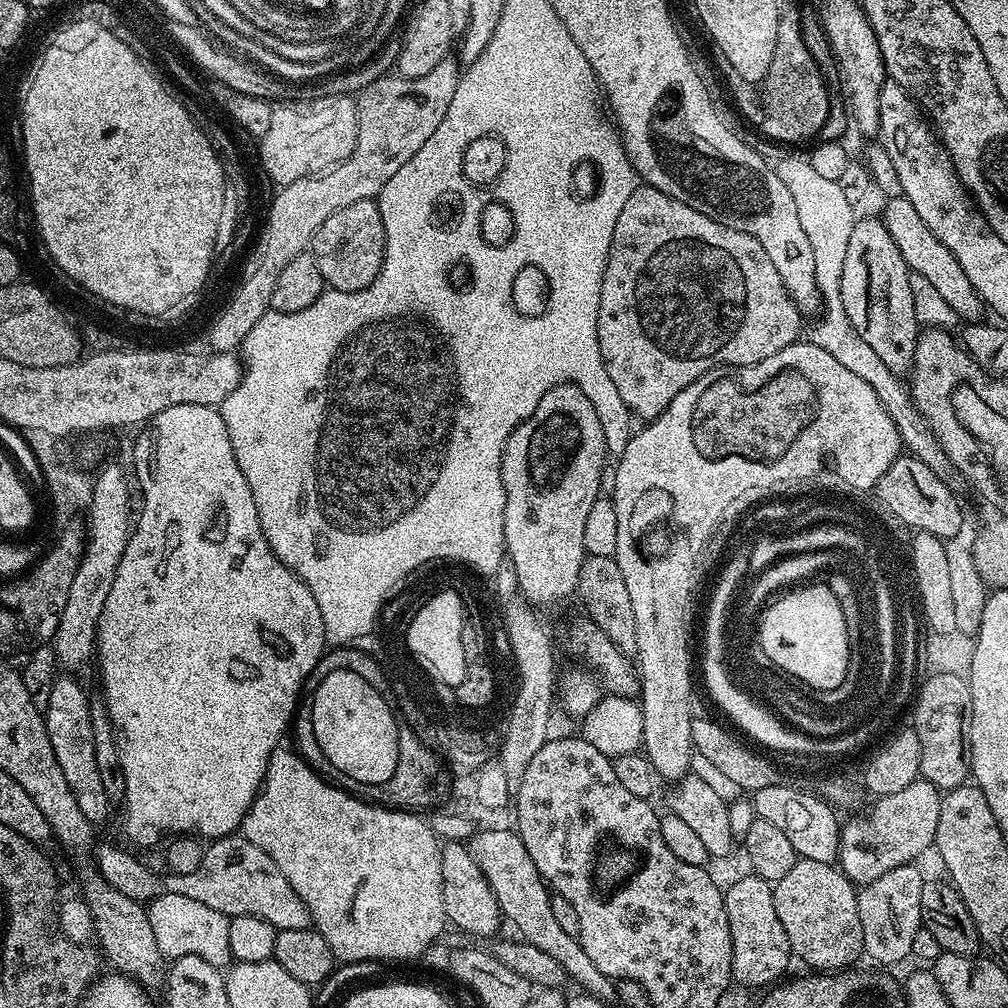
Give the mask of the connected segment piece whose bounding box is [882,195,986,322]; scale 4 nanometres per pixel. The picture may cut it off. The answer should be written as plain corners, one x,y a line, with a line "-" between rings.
904,195
893,196
885,204
888,205
882,213
884,225
890,238
894,238
894,246
898,246
898,254
902,254
909,273
917,272
922,274
922,278
928,279
934,286
934,290
938,290
938,295
946,298
950,310
954,310
961,321
979,321
983,317
980,315
983,314
986,304
976,295
974,286
970,286
970,278
966,278
966,270
962,270
958,258
954,258
954,254
950,254
948,247
938,238
934,238
934,234
930,234
930,226
922,222
918,210
910,206
910,202

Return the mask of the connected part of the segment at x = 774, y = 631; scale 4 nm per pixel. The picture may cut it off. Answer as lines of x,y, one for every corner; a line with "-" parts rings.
808,582
793,587
780,597
781,600
773,599
759,617
758,635
762,650
766,656
778,662
782,670
802,683
817,688
824,694
834,692
842,686
847,676
850,659
845,608
824,582

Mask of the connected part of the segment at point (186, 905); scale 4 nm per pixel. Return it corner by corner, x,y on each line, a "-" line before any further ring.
162,894
147,905
146,911
150,927
154,929
154,942
158,942
158,950
169,961
197,956
211,964
224,966
232,960
229,917
218,910
202,906
202,902
194,902
194,898
182,898
182,894

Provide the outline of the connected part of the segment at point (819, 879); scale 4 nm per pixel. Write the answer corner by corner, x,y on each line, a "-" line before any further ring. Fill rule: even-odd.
804,857
797,859
785,878
773,885
774,908
786,932
792,953
798,960
800,958
806,965
812,967
809,969
818,972
836,972
851,967
853,965
851,963
863,955
862,920
858,915
856,893
855,885
845,878
839,867

